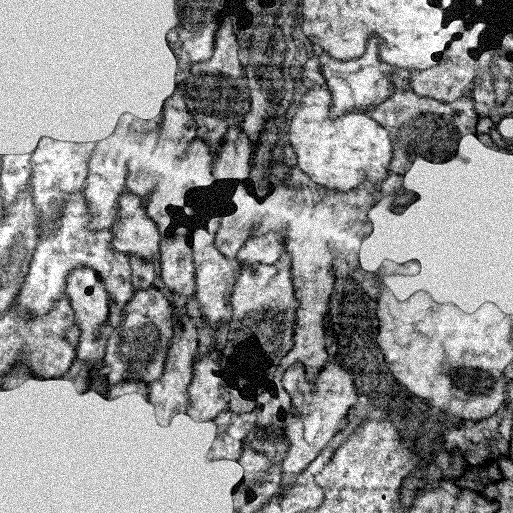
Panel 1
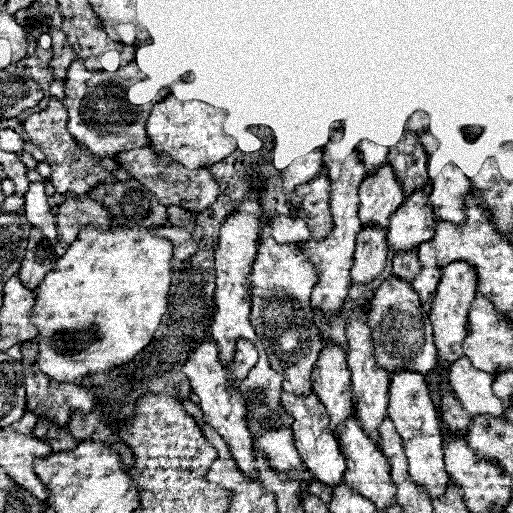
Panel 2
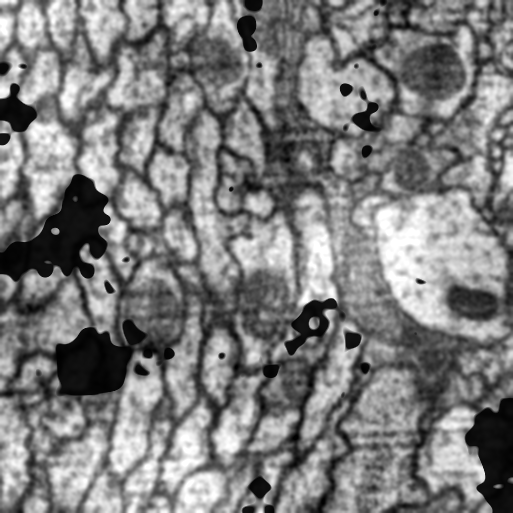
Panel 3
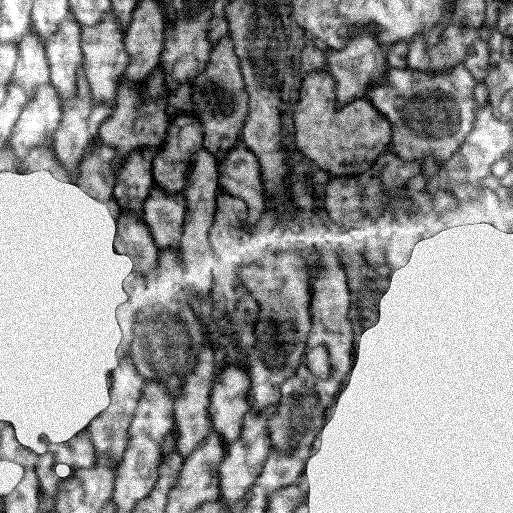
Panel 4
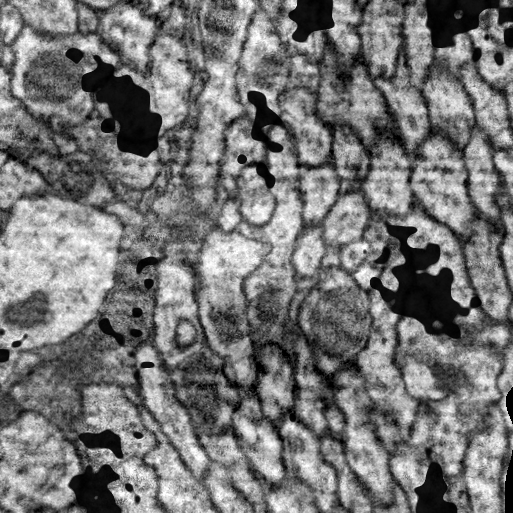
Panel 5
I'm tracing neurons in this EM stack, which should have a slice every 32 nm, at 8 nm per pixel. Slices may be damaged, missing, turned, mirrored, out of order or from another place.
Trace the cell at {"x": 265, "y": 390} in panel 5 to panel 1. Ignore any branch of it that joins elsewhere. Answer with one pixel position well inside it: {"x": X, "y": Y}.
{"x": 208, "y": 395}

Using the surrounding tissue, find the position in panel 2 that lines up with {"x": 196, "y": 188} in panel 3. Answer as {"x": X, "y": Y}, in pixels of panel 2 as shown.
{"x": 351, "y": 214}

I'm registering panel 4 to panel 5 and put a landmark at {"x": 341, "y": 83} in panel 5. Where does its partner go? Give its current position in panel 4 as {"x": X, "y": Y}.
{"x": 143, "y": 112}

